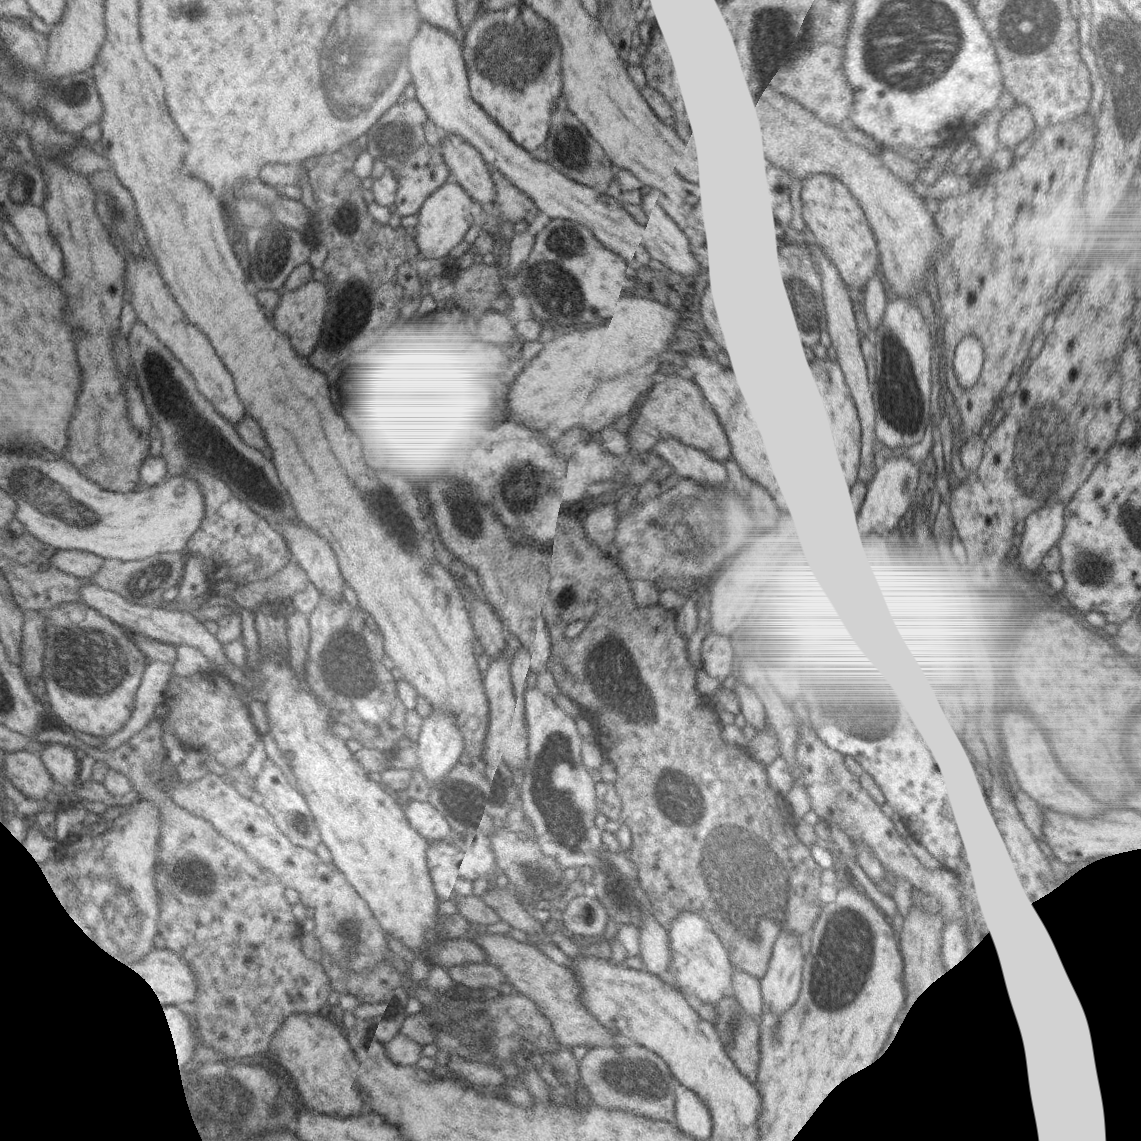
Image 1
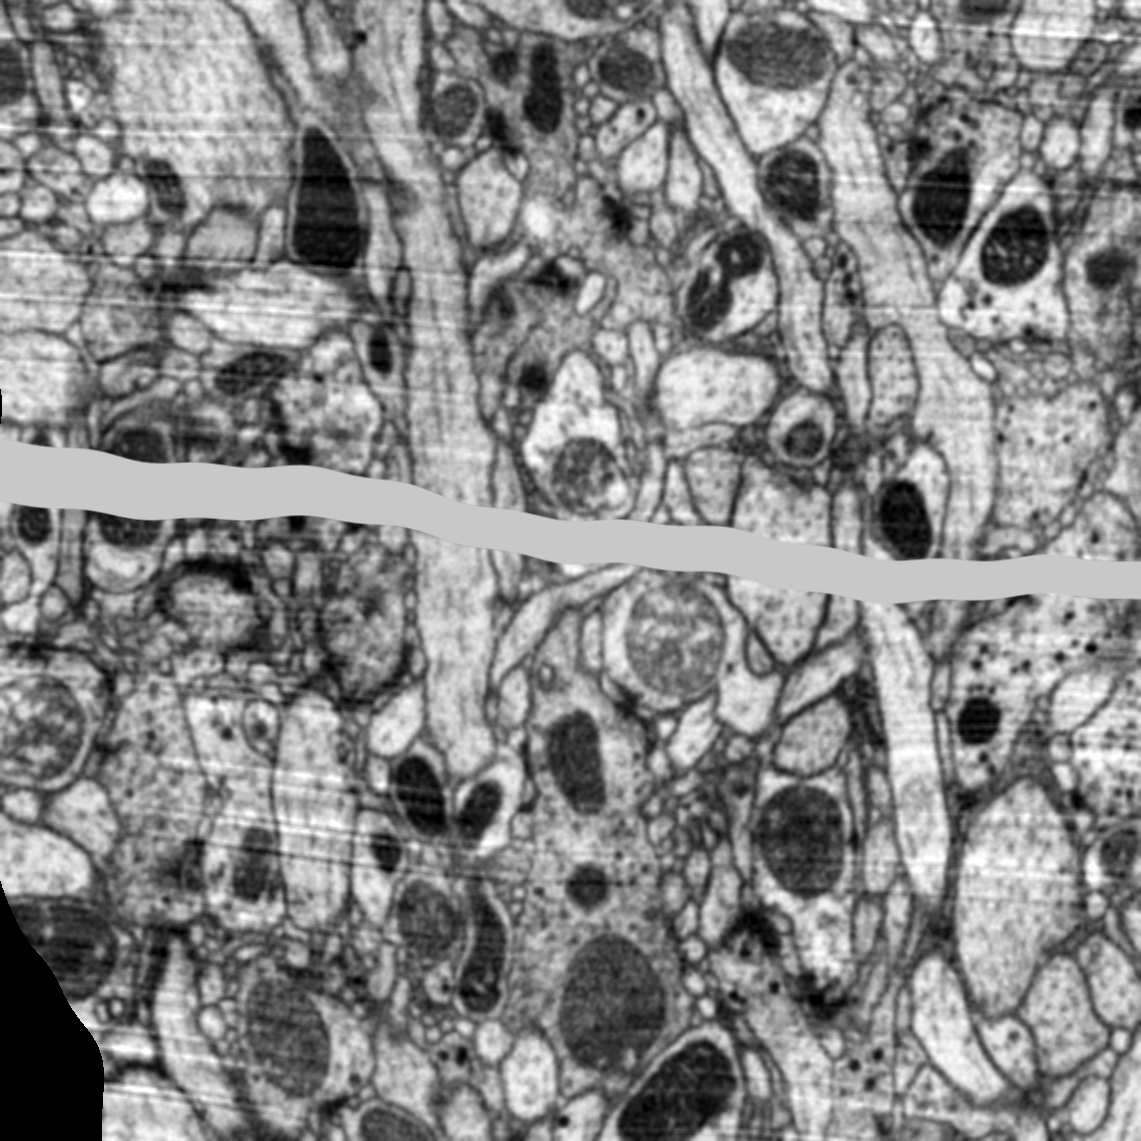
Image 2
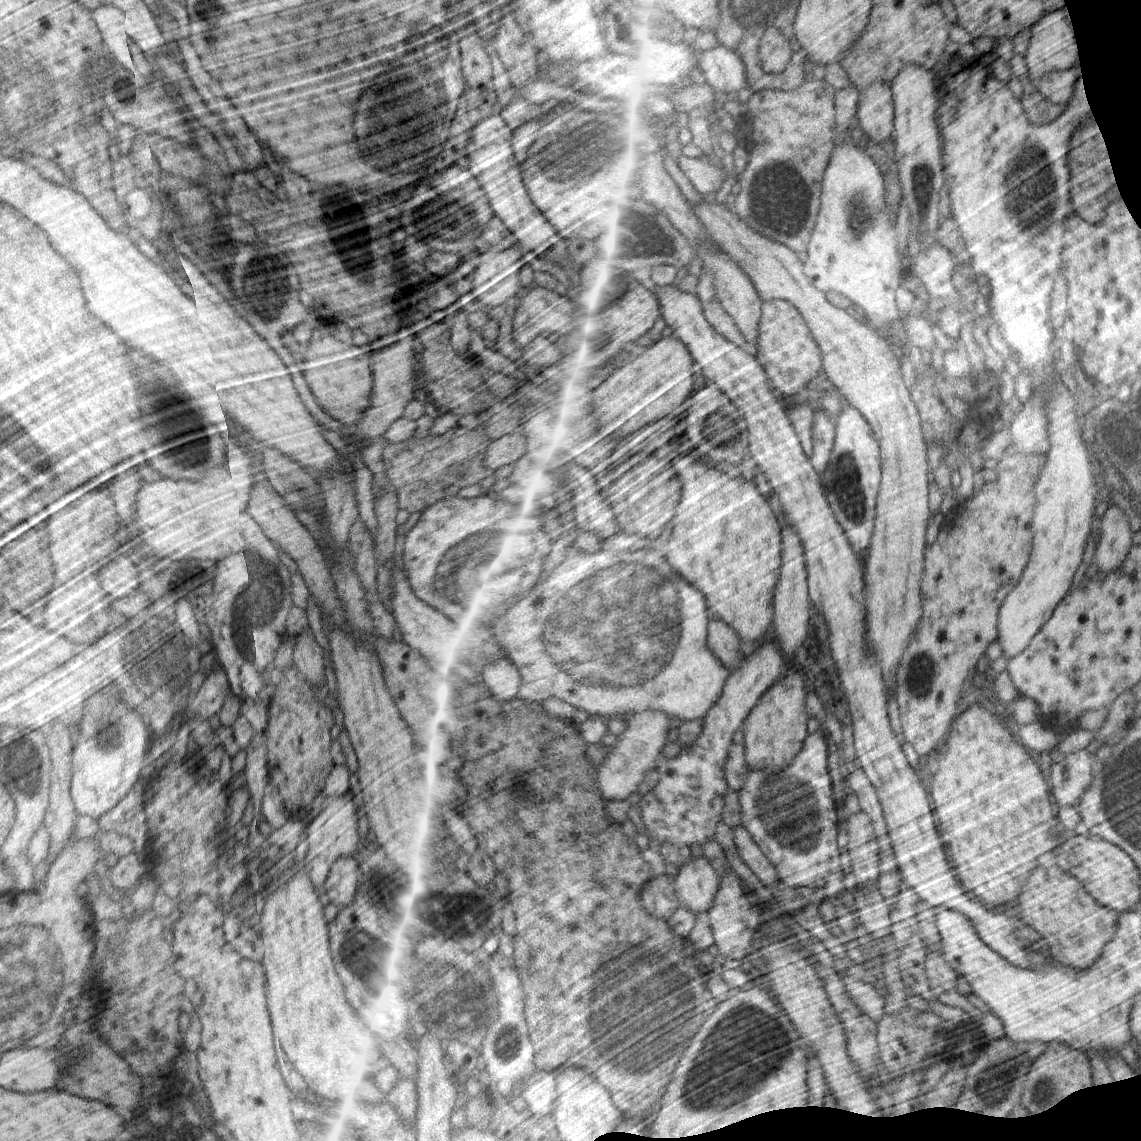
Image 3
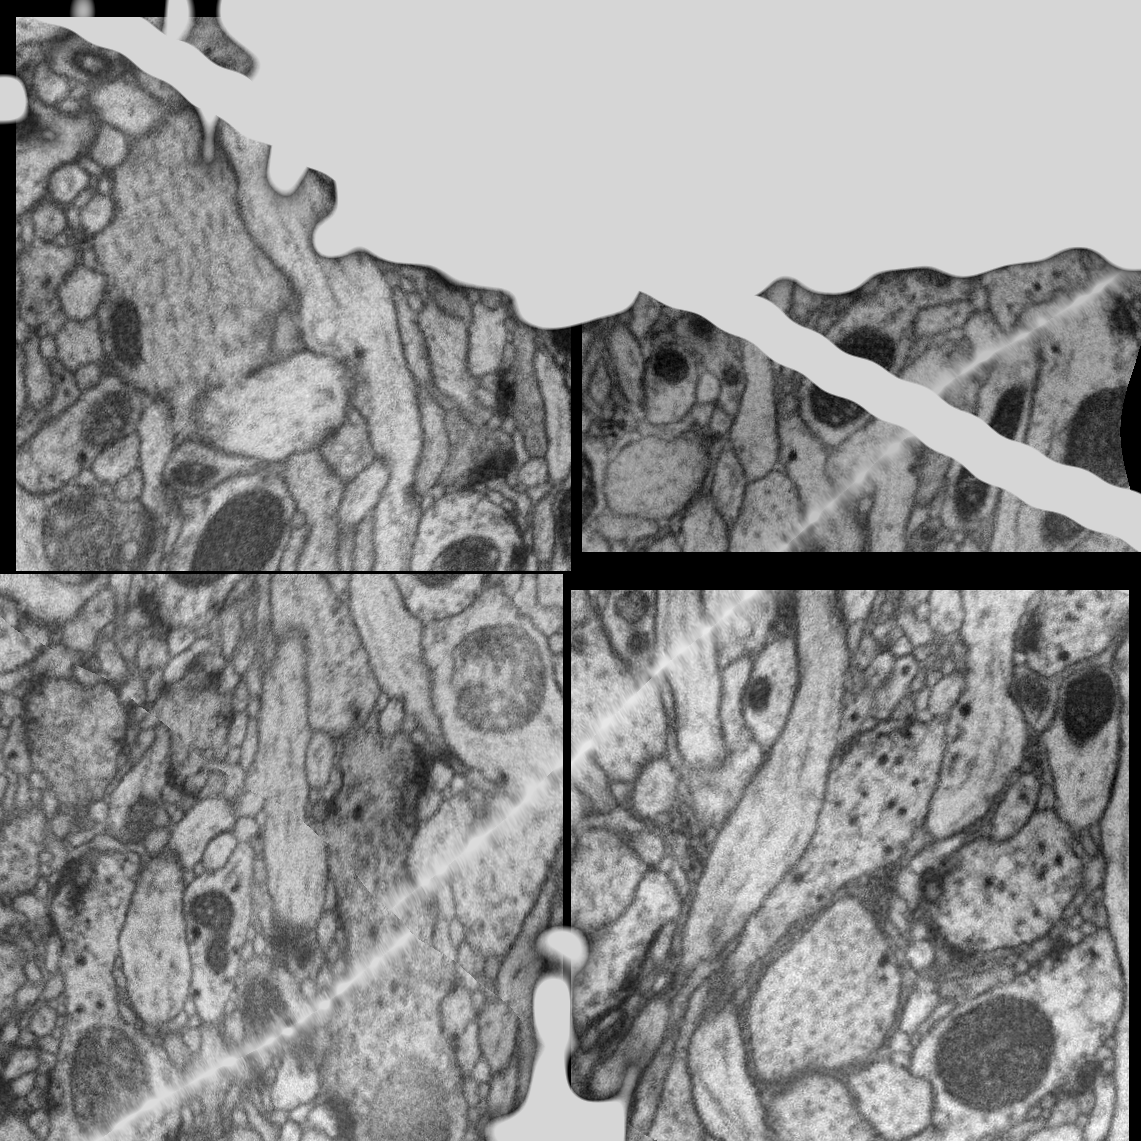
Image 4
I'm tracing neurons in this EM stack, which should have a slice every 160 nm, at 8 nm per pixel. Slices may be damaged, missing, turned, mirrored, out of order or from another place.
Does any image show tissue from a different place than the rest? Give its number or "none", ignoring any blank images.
none

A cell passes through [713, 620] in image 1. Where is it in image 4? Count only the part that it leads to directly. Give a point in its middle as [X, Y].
[430, 849]

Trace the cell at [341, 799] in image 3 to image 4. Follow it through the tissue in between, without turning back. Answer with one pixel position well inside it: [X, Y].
[191, 837]

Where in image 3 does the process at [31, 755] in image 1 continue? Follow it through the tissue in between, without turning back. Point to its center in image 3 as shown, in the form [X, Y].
[0, 818]

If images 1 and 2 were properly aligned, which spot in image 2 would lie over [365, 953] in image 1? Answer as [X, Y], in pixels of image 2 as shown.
[256, 883]

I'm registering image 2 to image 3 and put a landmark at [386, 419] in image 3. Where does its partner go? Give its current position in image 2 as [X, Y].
[527, 262]

